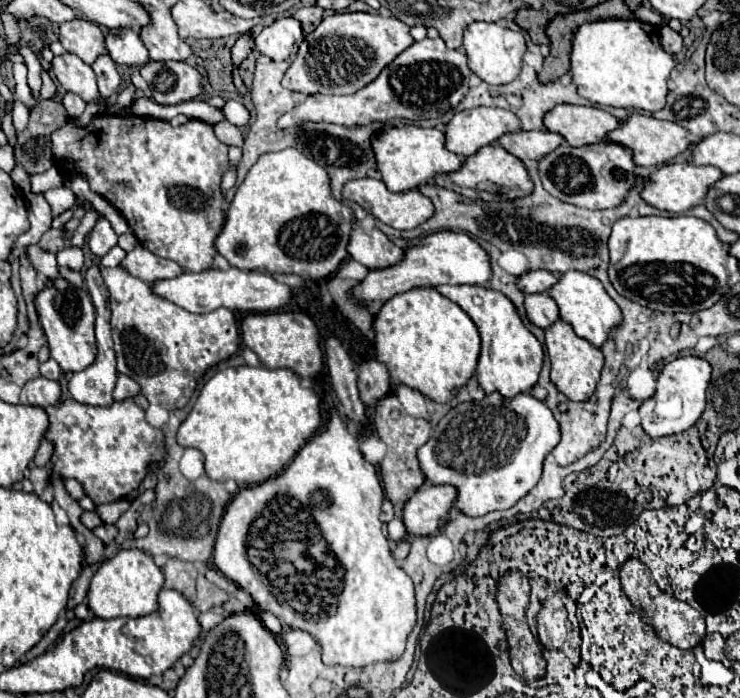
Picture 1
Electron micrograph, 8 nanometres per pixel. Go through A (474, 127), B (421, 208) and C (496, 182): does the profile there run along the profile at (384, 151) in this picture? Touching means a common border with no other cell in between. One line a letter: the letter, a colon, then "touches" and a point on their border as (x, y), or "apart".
A: touches (450, 150)
B: touches (395, 191)
C: touches (450, 172)

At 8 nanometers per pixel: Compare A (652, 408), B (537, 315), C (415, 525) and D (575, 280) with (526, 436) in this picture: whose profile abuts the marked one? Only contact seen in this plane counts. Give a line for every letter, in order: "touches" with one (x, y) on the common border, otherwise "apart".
A: apart
B: apart
C: touches (444, 484)
D: apart

